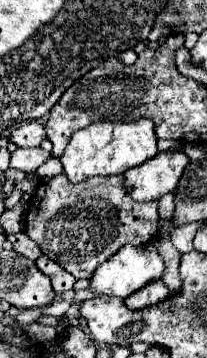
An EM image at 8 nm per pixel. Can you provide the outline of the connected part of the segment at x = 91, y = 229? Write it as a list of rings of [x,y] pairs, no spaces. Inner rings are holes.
[[[58,174],[46,182],[40,184],[36,194],[28,202],[28,214],[24,222],[24,232],[40,246],[40,250],[58,262],[66,272],[70,272],[74,278],[92,278],[96,268],[106,262],[110,256],[114,256],[122,246],[142,246],[152,242],[152,238],[158,234],[158,202],[146,202],[138,204],[134,202],[128,192],[122,188],[124,178],[122,176],[94,176],[84,182],[72,184],[66,174]]]

